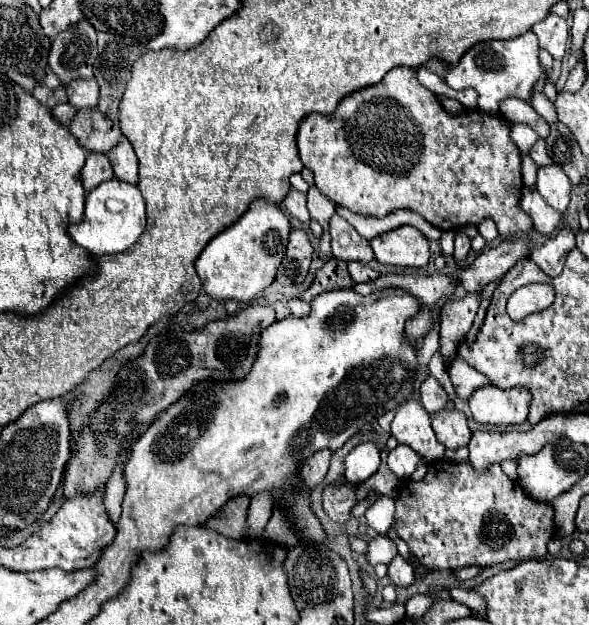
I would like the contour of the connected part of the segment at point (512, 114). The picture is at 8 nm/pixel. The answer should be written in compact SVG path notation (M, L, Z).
M505 99L501 103L501 113L509 121L513 121L513 123L525 123L525 125L529 125L541 139L545 139L549 135L547 121L527 101L521 101L521 99Z

